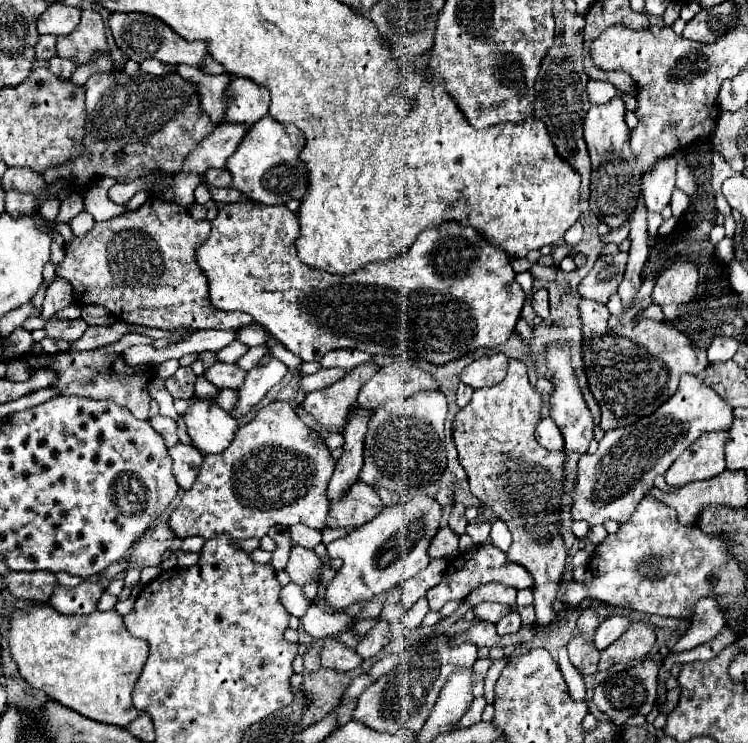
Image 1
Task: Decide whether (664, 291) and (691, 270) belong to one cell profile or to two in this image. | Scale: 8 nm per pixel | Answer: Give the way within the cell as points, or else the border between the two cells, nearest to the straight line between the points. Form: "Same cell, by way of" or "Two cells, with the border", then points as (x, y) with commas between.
Same cell, by way of (665, 291)

